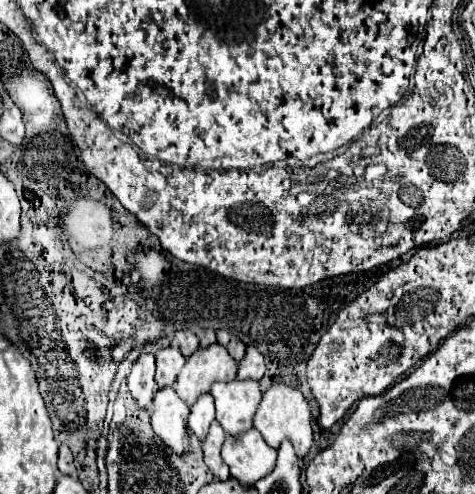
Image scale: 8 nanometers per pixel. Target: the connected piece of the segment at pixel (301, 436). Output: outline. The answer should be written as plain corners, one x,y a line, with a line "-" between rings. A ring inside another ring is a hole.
275,383
271,385
265,393
263,393
263,399
261,399
261,405
257,407
257,413
253,417
253,425
263,433
267,445
275,447
285,439
289,437
293,441
293,447
297,449
297,455
299,457
305,457
311,443
313,443
313,429
311,429
311,409
309,409
309,403
307,399
303,397
303,393
295,387
289,387
285,383

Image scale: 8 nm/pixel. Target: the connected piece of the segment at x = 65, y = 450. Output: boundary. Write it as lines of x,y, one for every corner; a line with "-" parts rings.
65,443
59,445
59,471
63,475
71,475
71,477
77,475
75,465
73,465
73,455
71,455
71,451
69,451
69,447

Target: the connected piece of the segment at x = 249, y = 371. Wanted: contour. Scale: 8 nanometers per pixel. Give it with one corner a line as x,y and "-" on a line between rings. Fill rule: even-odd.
247,347
245,357
239,361
237,379
255,379
259,381
265,373
265,361
263,355
255,347

